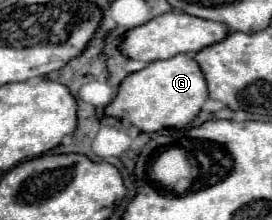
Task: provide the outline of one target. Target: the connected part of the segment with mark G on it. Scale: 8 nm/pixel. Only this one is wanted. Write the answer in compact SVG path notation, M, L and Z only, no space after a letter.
M178 54L178 56L168 58L168 60L156 60L150 66L146 66L144 70L132 72L130 76L126 76L124 82L120 84L116 98L112 100L112 104L106 106L104 114L116 116L120 120L128 120L136 128L140 128L142 132L158 132L164 128L186 128L186 126L190 126L190 122L200 114L202 104L206 100L208 100L208 84L206 84L204 72L200 70L198 62L194 60L192 54Z

